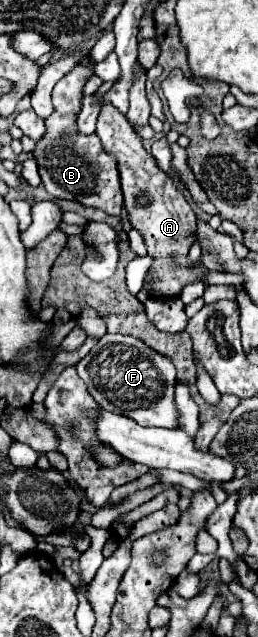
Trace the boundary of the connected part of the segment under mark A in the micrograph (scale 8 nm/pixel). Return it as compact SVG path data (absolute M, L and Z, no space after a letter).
M104 105L98 115L98 127L96 135L100 137L104 149L118 157L118 169L120 169L120 181L124 191L124 209L128 213L128 221L132 229L136 229L148 249L148 255L154 259L146 281L144 291L162 301L170 301L174 297L180 297L182 289L190 283L202 281L206 283L208 269L202 261L190 261L188 249L194 239L194 209L186 201L184 193L176 187L176 183L156 165L156 159L142 147L140 137L134 133L132 125L126 121L124 115L112 105Z

